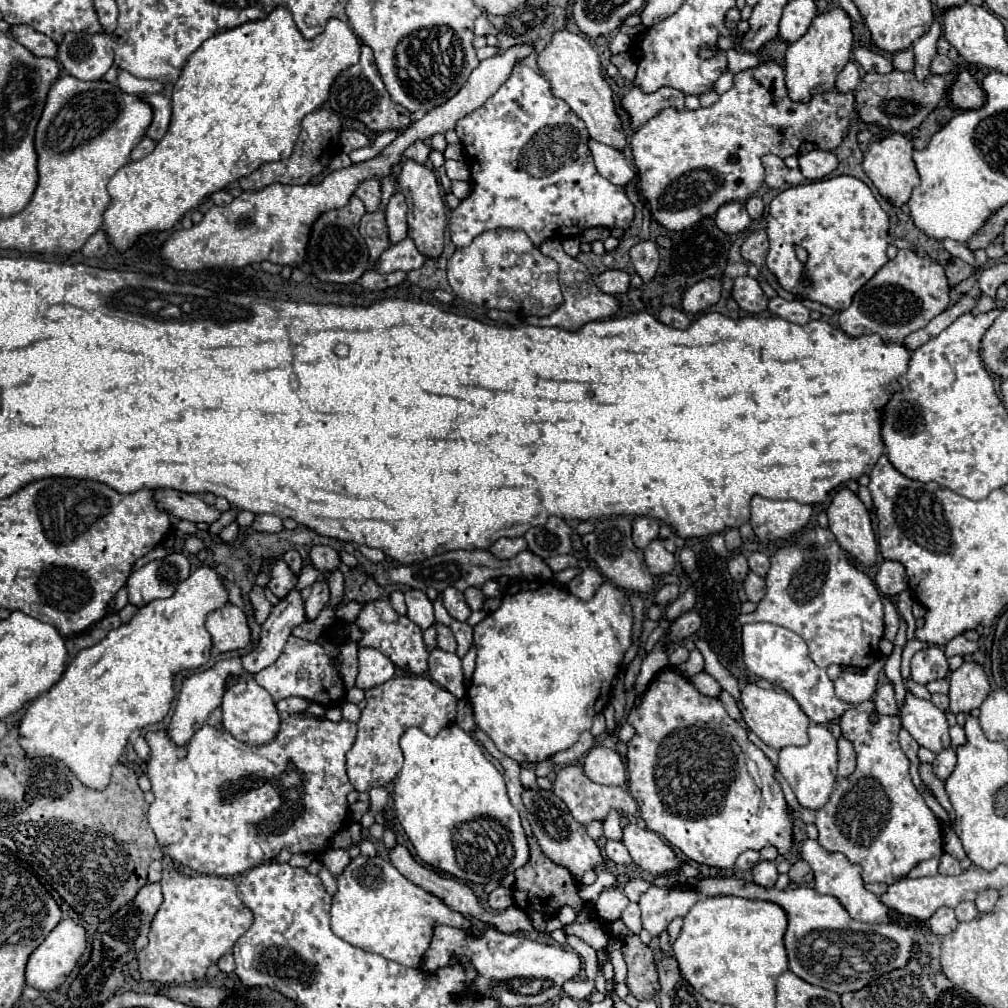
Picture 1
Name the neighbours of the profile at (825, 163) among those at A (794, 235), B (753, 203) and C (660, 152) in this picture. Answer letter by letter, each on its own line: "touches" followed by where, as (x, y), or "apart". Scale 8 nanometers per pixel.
A: touches (818, 179)
B: apart
C: touches (816, 149)

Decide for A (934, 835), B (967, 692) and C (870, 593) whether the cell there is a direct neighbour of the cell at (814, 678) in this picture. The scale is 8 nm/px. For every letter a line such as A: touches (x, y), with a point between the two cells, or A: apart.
A: touches (843, 713)
B: apart
C: touches (793, 632)

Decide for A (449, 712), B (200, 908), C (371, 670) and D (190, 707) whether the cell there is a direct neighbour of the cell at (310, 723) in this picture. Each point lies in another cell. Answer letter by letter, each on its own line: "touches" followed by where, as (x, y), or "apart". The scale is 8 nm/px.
A: touches (345, 758)
B: touches (214, 874)
C: apart
D: touches (188, 740)

